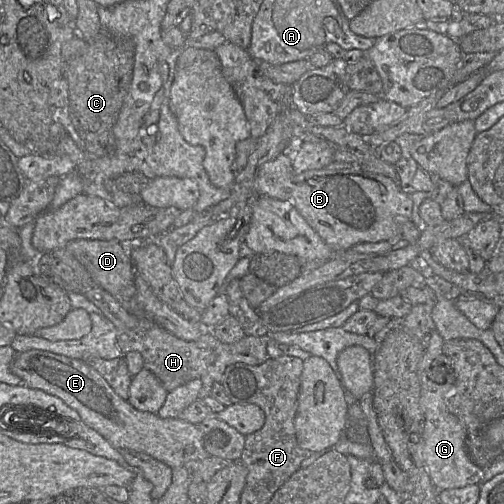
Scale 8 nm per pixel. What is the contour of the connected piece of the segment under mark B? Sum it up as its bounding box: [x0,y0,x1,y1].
[254,148,413,251]

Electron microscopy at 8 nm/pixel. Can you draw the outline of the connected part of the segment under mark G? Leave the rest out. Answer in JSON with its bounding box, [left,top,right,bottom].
[418,330,484,491]

